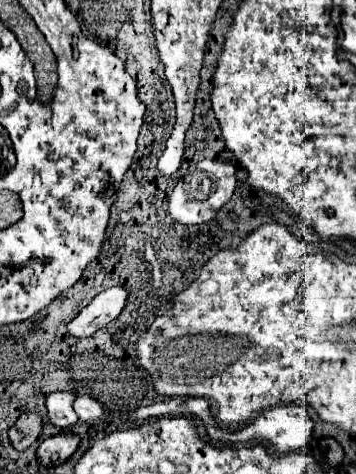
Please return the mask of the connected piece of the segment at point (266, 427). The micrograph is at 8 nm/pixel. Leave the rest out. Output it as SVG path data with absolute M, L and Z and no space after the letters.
M301 404L277 406L259 414L251 424L257 430L257 440L275 444L277 452L299 450L313 432L313 420Z

